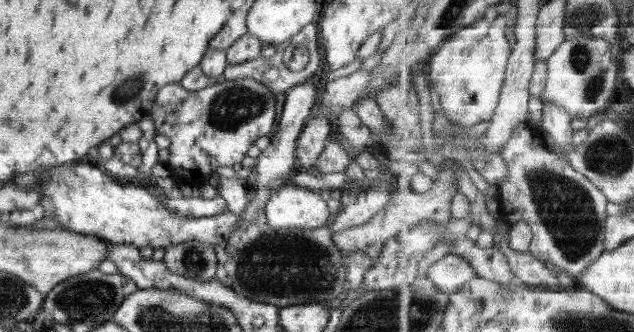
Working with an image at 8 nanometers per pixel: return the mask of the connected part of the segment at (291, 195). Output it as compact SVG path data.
M290 182L278 186L266 203L264 210L267 215L266 225L275 232L281 229L304 231L305 229L322 228L328 226L334 216L329 201L323 200L319 191L315 192Z

